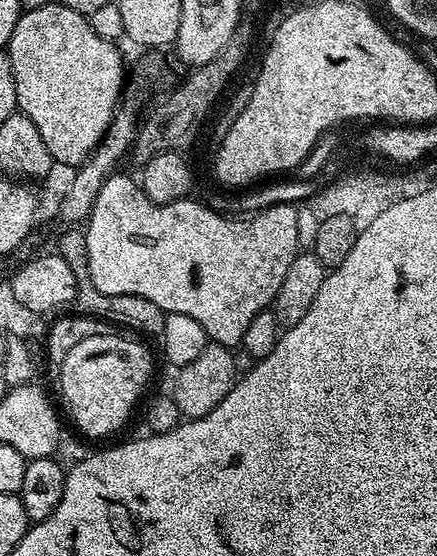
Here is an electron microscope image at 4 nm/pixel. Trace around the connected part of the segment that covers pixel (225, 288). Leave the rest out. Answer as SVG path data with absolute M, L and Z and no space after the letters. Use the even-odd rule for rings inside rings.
M113 174L105 180L102 190L98 190L98 198L94 202L92 212L88 215L86 221L88 232L86 228L83 233L83 251L88 252L87 279L98 290L102 290L102 294L130 294L131 296L150 298L150 302L154 302L154 306L158 306L165 314L170 312L187 314L189 318L194 318L194 322L198 322L198 326L202 326L202 330L206 330L211 343L222 344L229 350L235 349L243 341L250 322L254 322L254 318L258 318L258 314L265 311L275 301L278 286L282 286L282 278L286 278L286 270L290 270L290 262L294 262L294 258L298 255L300 244L298 240L297 205L295 203L270 205L269 208L264 208L249 215L247 217L249 220L227 220L226 217L219 216L214 209L207 208L206 205L192 200L196 198L175 200L169 204L154 202L144 193L143 187L137 181L135 184L130 177L120 175Z

